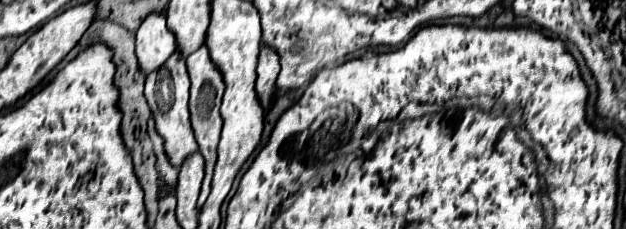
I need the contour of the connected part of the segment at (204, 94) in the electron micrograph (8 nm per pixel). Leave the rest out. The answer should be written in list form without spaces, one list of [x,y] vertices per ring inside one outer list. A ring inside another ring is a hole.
[[[202,45],[198,49],[198,55],[190,55],[186,59],[188,65],[188,73],[190,73],[190,115],[192,115],[192,129],[196,133],[196,141],[200,147],[200,153],[206,161],[206,175],[204,175],[204,183],[202,183],[202,193],[198,199],[198,205],[202,207],[204,201],[210,195],[210,183],[212,183],[212,173],[214,173],[214,165],[216,165],[216,147],[220,143],[220,131],[222,131],[222,117],[220,117],[220,101],[222,101],[222,93],[224,93],[224,83],[222,83],[222,75],[220,71],[214,67],[214,63],[210,61],[208,49],[206,45]]]

